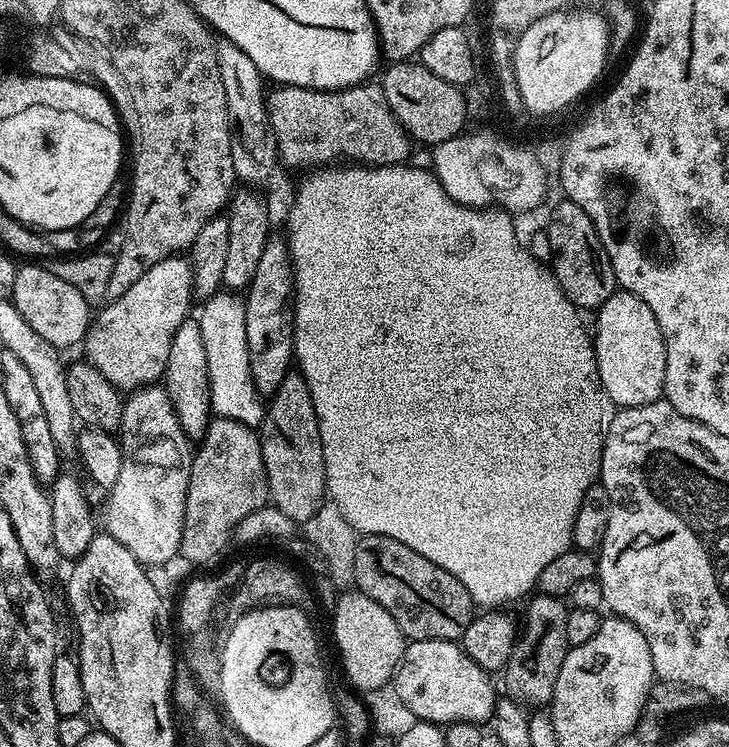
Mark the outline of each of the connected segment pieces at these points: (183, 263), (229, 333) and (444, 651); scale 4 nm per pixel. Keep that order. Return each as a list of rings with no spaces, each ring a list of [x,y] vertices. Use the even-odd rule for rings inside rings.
[[[183,255],[167,256],[162,262],[150,266],[138,282],[126,290],[126,294],[105,303],[99,309],[100,317],[91,321],[82,345],[83,351],[88,351],[87,363],[94,365],[121,390],[155,385],[166,370],[174,330],[178,330],[189,315],[192,300],[192,265]]]
[[[217,294],[203,301],[204,309],[198,313],[202,342],[206,342],[206,366],[210,382],[210,402],[213,413],[222,420],[237,420],[256,428],[263,424],[265,401],[254,386],[250,374],[250,354],[246,342],[244,306],[232,294]],[[228,295],[228,296],[224,296]]]
[[[413,640],[404,649],[394,685],[415,719],[441,726],[466,722],[483,725],[491,721],[498,692],[492,689],[493,677],[478,662],[464,653],[459,643],[450,640]]]

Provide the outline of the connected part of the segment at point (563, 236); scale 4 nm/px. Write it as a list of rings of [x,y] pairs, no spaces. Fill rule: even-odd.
[[[560,198],[555,202],[556,209],[546,225],[552,251],[552,274],[566,298],[570,298],[570,302],[576,305],[577,309],[595,310],[616,290],[612,263],[598,238],[598,230],[594,230],[594,222],[590,222],[590,214],[586,214],[586,210],[582,210],[582,206],[578,206],[578,202],[573,200]]]

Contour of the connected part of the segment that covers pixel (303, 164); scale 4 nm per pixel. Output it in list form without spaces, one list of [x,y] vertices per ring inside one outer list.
[[[365,82],[355,84],[353,88],[337,88],[335,92],[326,92],[323,88],[290,88],[287,86],[276,86],[267,93],[268,127],[275,137],[279,148],[279,163],[288,168],[304,168],[303,170],[319,170],[325,166],[335,165],[337,162],[351,162],[356,166],[371,166],[374,168],[385,168],[391,164],[404,164],[410,153],[410,137],[404,127],[396,121],[390,106],[386,102],[386,94],[379,83]]]

